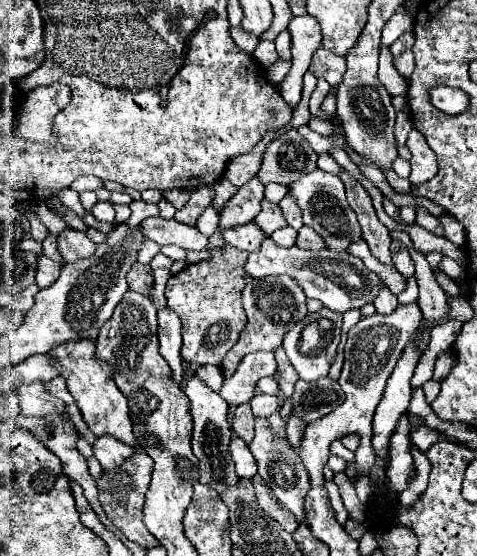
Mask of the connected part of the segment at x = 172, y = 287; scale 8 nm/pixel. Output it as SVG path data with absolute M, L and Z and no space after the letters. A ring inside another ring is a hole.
M223 246L223 252L211 256L199 264L187 264L179 274L173 274L167 282L167 306L181 318L183 324L183 348L181 358L191 366L221 366L225 354L237 342L241 330L247 324L245 310L241 306L241 290L251 276L243 272L247 252L233 246Z

